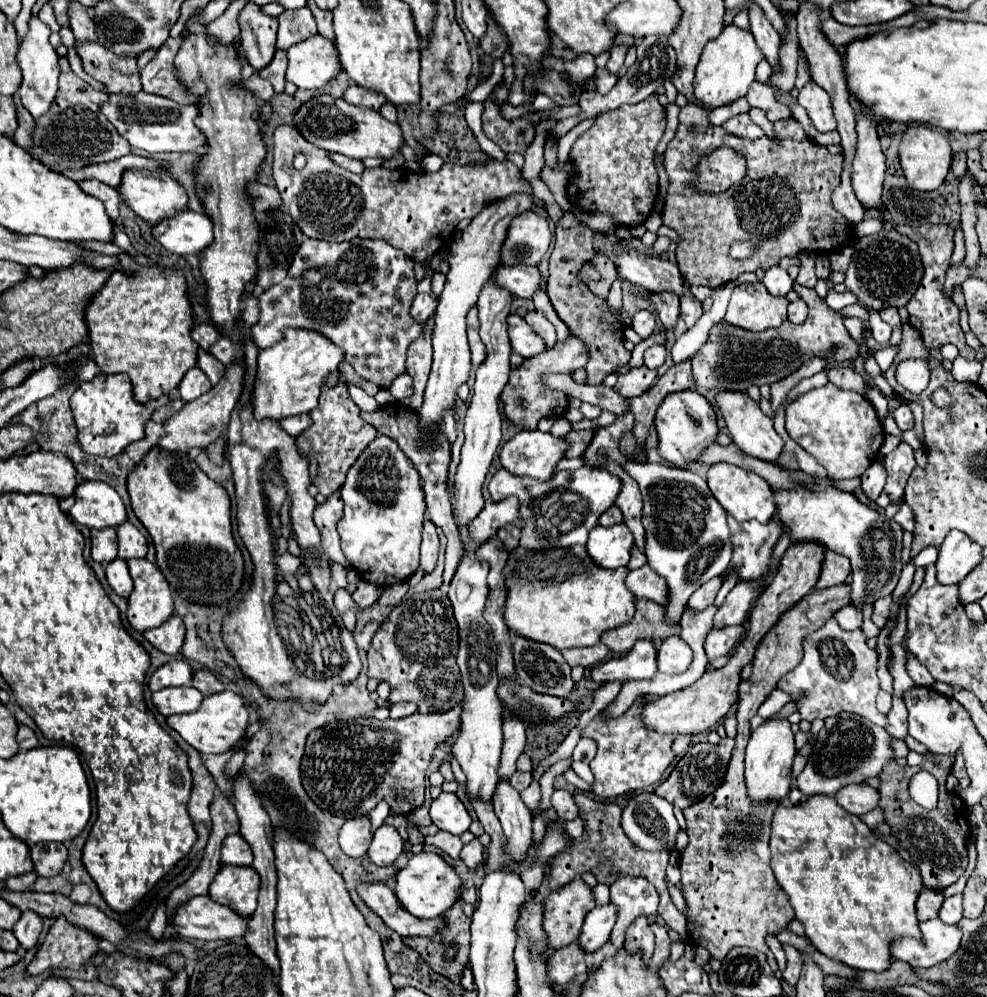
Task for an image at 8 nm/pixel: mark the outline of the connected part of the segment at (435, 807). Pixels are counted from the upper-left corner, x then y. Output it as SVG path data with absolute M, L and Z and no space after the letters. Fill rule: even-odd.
M442 792L432 802L430 818L440 830L446 830L456 836L466 832L472 822L472 818L470 818L468 810L464 808L464 804L460 802L460 798L456 794L446 794L446 792Z

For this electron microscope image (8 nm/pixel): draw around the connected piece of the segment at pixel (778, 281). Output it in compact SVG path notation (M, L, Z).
M774 266L770 270L766 270L766 276L762 280L762 284L766 286L766 290L774 296L786 296L792 290L792 278L788 276L788 272L780 266Z

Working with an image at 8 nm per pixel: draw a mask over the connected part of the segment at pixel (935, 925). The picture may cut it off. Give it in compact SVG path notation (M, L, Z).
M940 920L920 922L922 938L898 938L892 940L890 954L912 966L934 966L948 960L952 952L960 946L960 930L956 926L946 926Z

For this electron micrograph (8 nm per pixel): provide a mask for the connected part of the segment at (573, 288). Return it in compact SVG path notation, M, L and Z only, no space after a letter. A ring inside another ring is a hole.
M556 226L556 242L550 254L550 278L548 278L548 296L558 312L560 320L568 324L574 336L582 338L590 348L590 360L586 364L588 384L602 384L602 380L612 374L612 368L626 364L630 354L624 348L624 324L612 314L606 300L588 290L588 286L578 278L578 272L586 260L592 256L592 230L586 226L580 228L558 228Z

